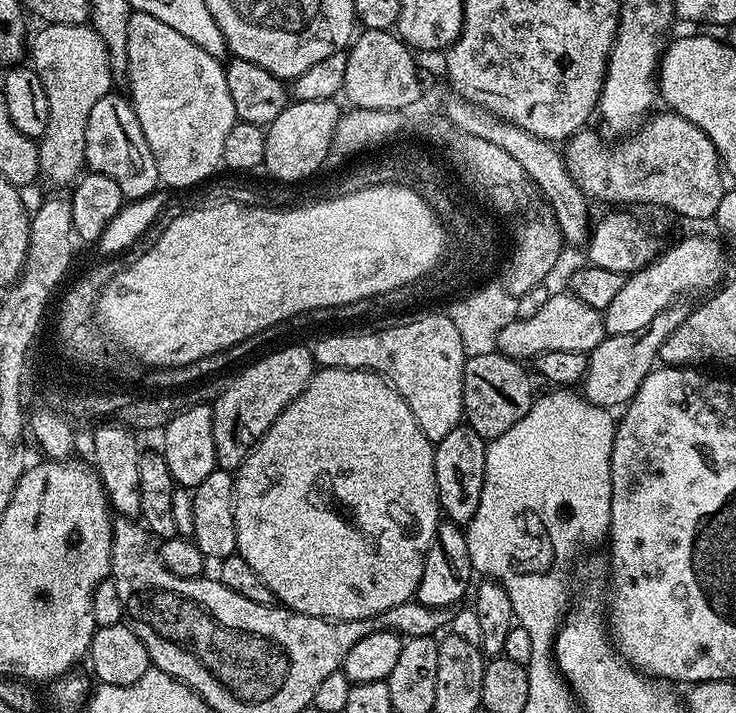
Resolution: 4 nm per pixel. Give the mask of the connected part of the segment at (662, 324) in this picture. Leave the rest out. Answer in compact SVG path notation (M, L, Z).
M677 302L662 310L662 314L657 314L636 334L605 335L604 341L593 352L587 353L588 369L582 381L584 399L594 406L609 410L623 409L634 398L638 386L642 386L642 382L652 373L662 342L666 342L666 338L670 338L670 334L674 334L674 330L678 330L682 322L686 322L689 311L689 305Z

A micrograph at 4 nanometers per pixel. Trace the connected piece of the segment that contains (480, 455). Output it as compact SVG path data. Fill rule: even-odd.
M461 426L450 430L446 438L435 441L434 447L434 478L438 486L441 513L451 523L466 526L474 518L474 510L478 510L478 501L482 498L488 445L475 430Z

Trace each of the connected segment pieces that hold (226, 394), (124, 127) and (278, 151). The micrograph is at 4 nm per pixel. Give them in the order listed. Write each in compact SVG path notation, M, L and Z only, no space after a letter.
M306 343L288 344L277 352L268 352L236 376L232 385L224 386L221 394L211 402L214 418L214 450L217 465L225 472L235 473L252 448L274 426L278 414L298 398L312 381L314 361L312 349Z
M107 92L98 98L98 102L94 102L94 110L90 110L90 122L86 122L84 162L91 171L111 178L118 190L122 190L125 201L144 200L156 187L160 188L162 183L154 155L139 125L137 109L132 106L133 101L127 95L119 96L118 92Z
M335 99L306 102L297 100L284 105L282 114L274 122L266 125L265 156L263 170L273 176L273 181L304 180L312 176L324 164L324 159L334 148L336 124L342 115L342 108L336 105Z

